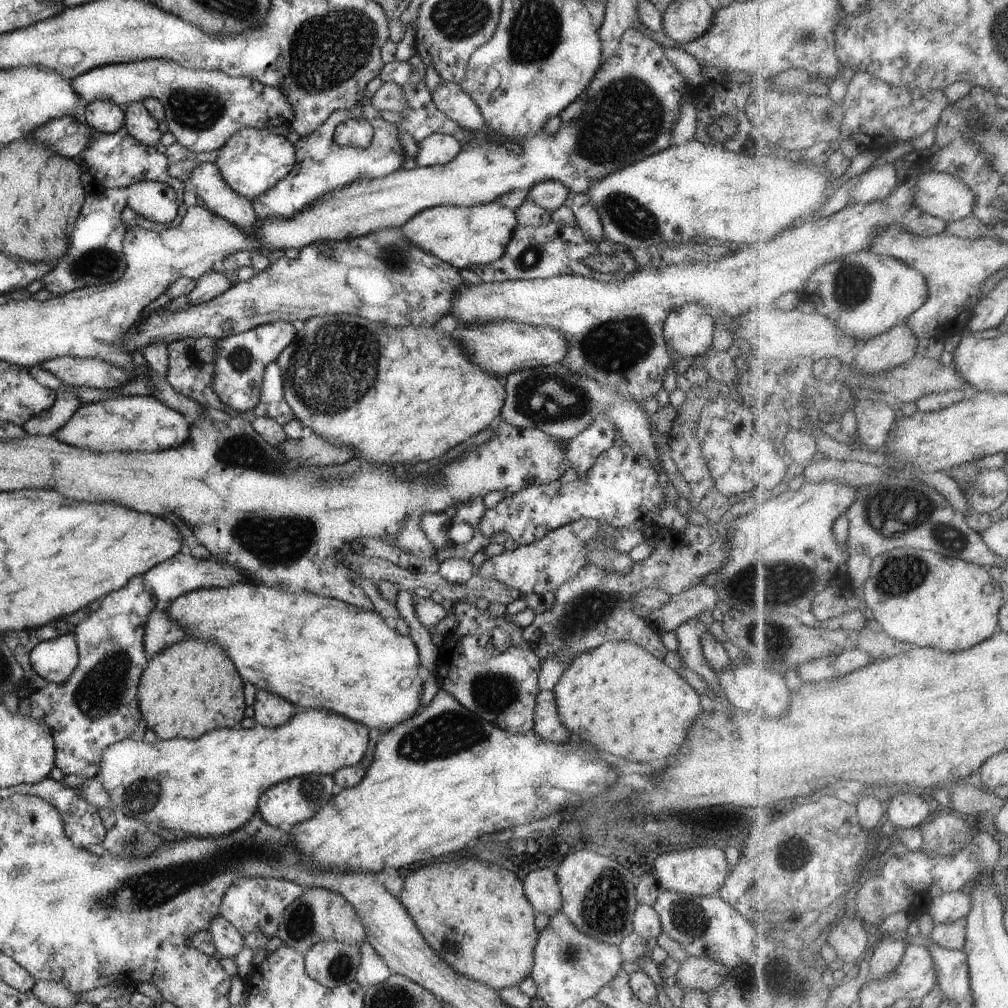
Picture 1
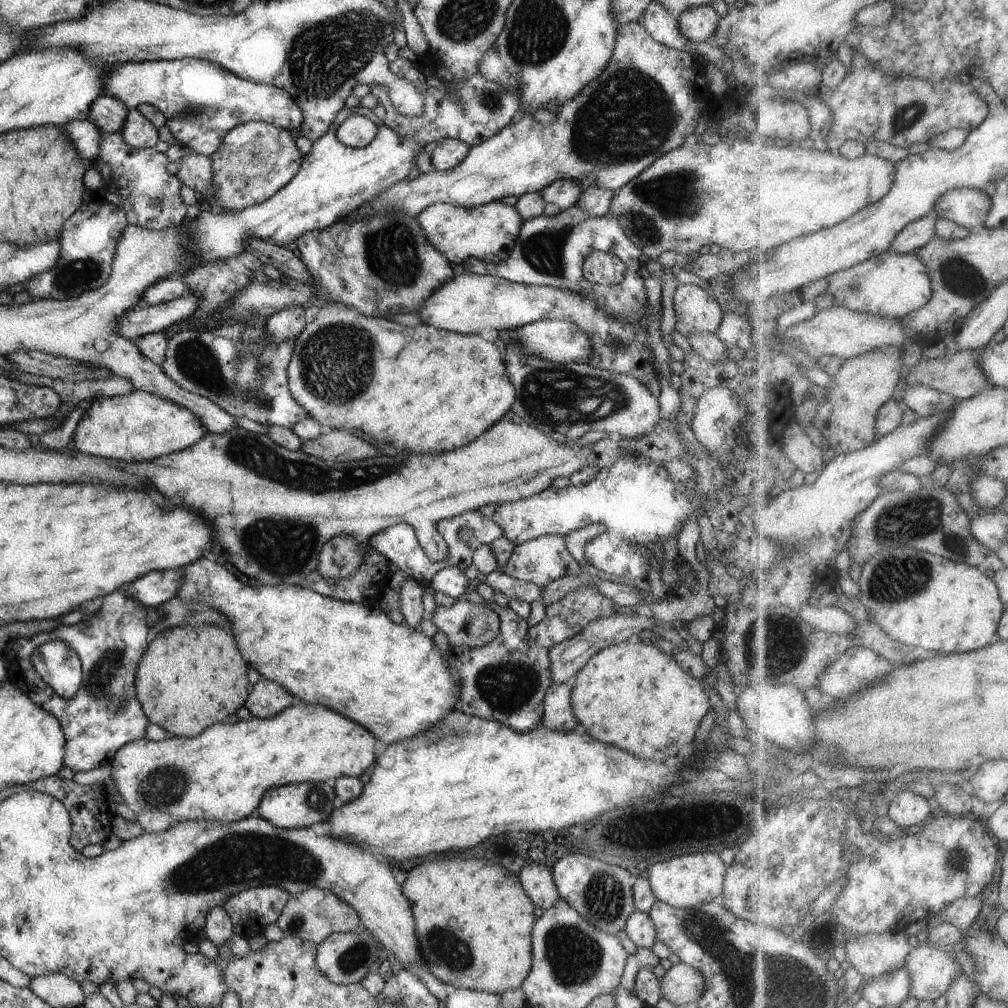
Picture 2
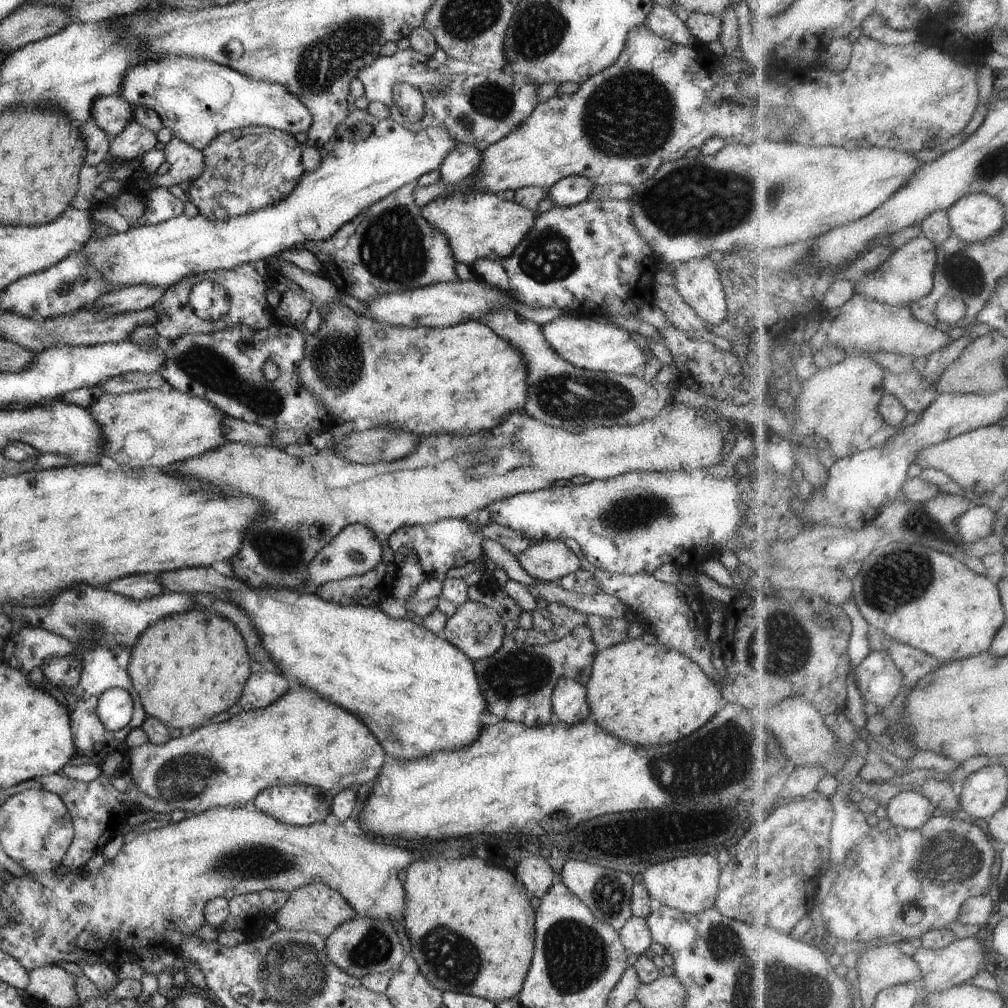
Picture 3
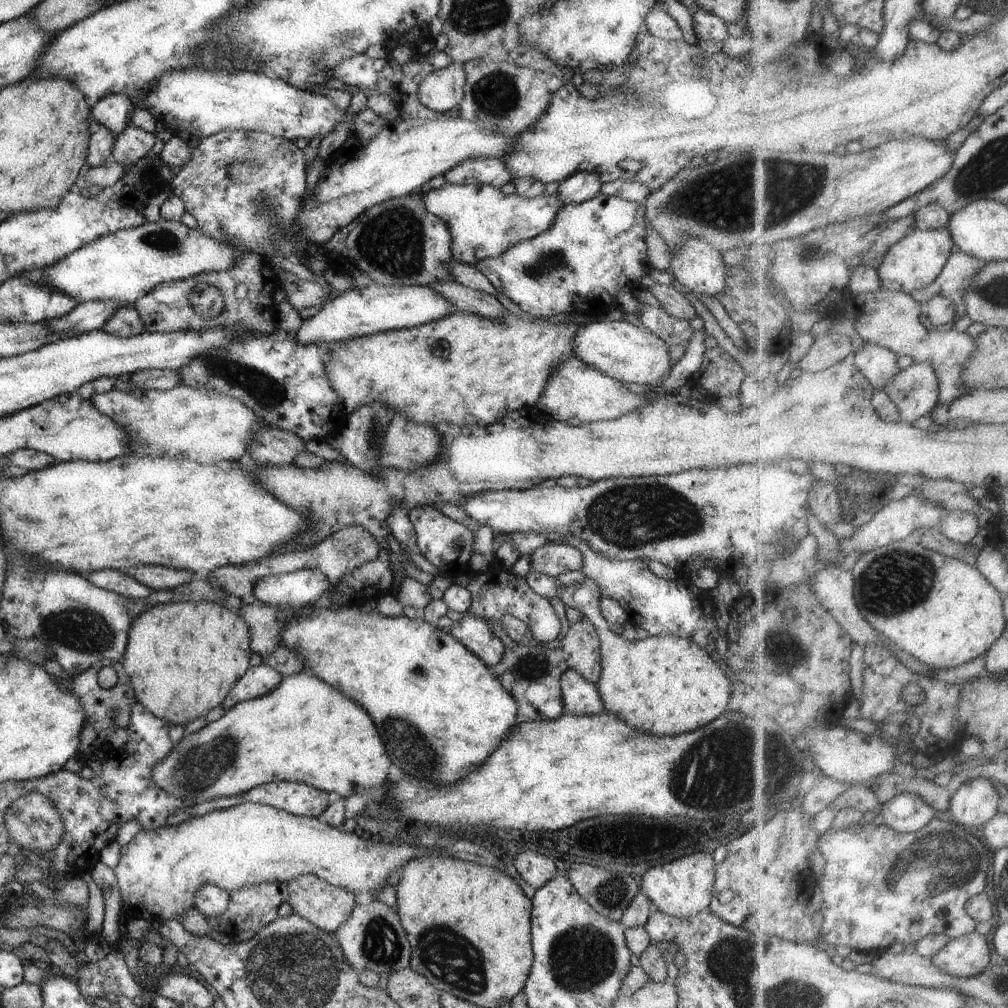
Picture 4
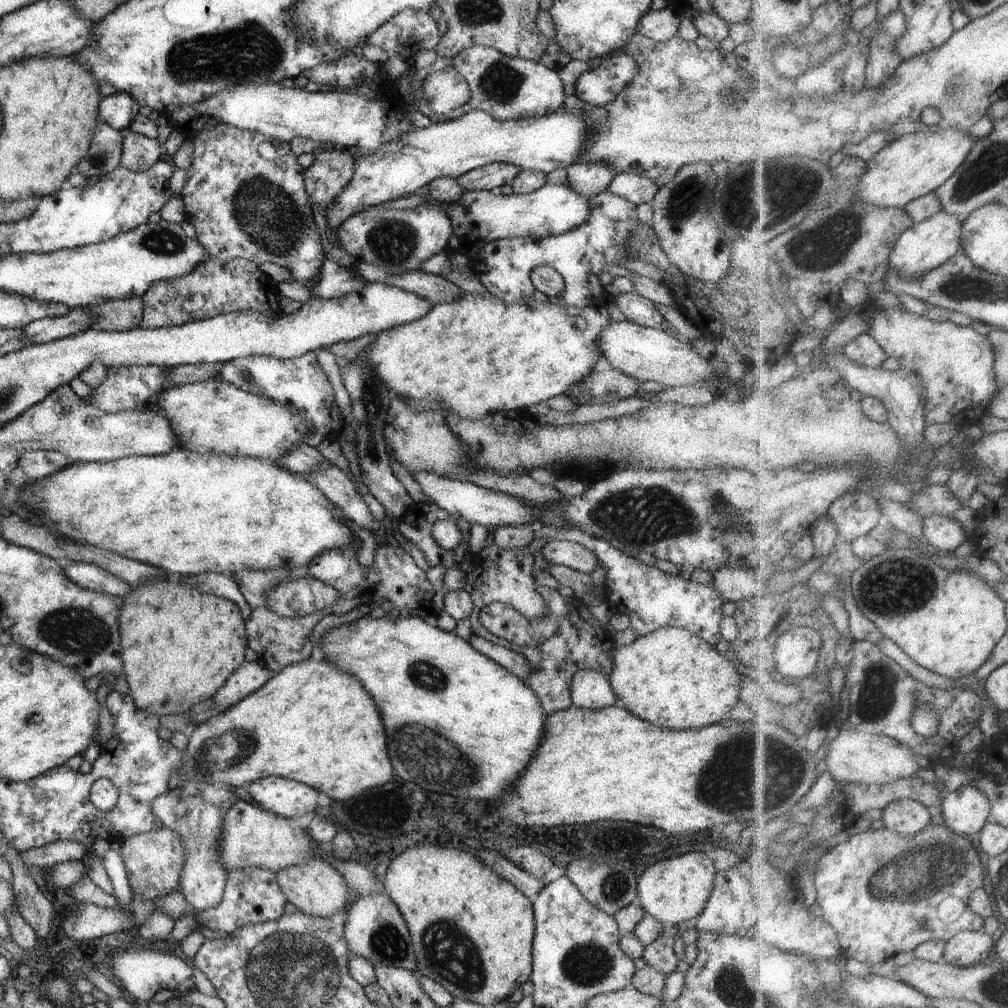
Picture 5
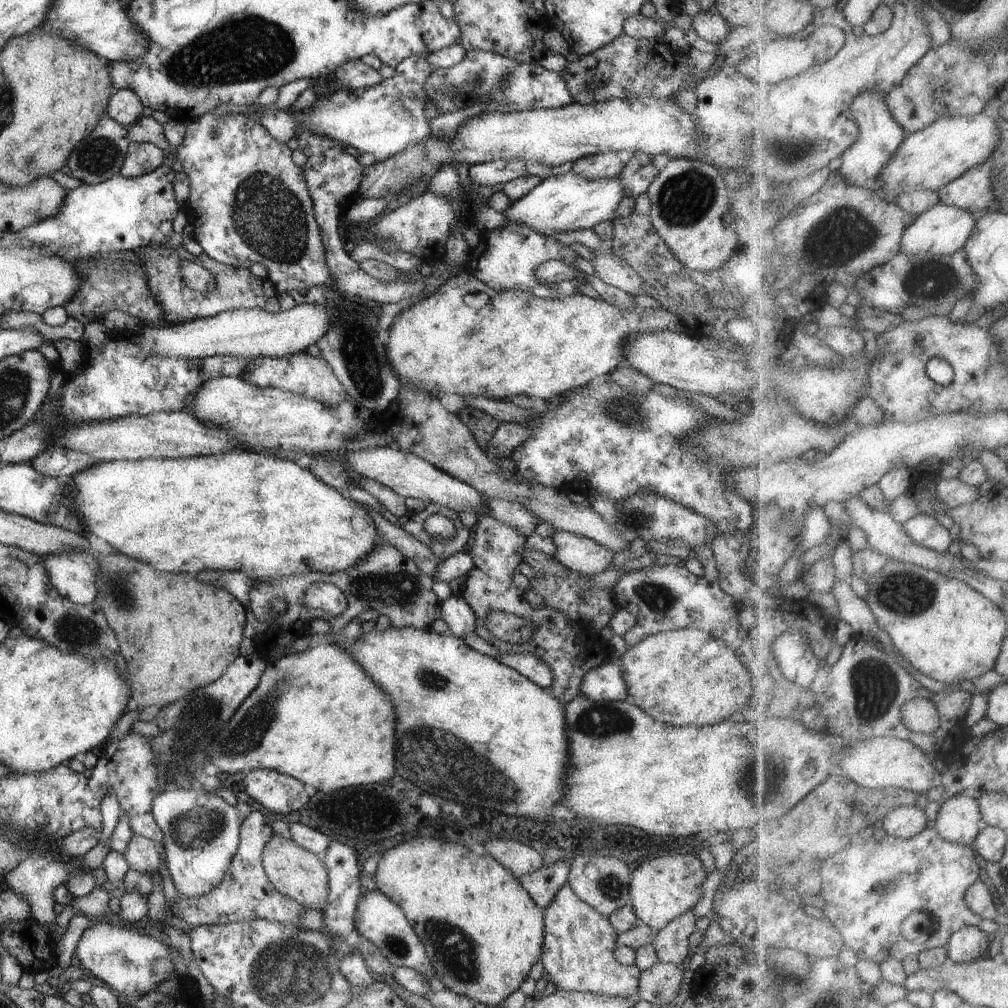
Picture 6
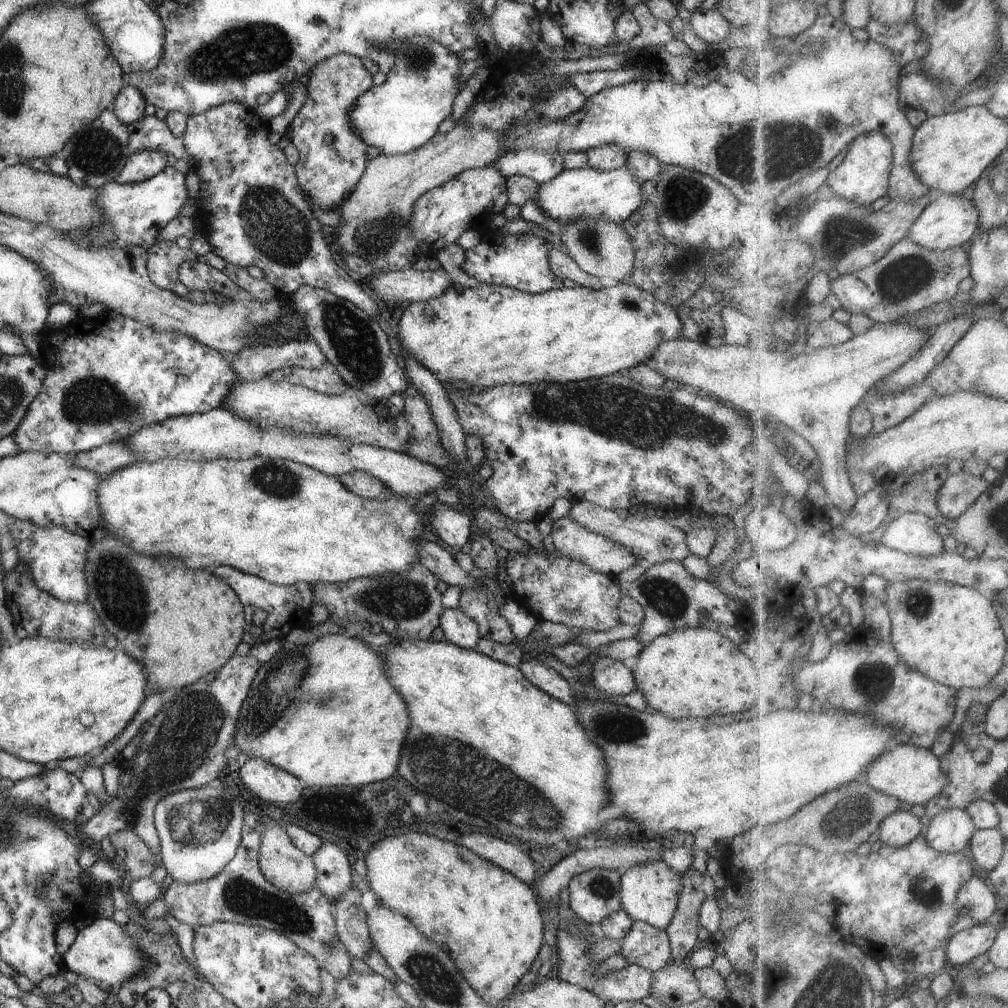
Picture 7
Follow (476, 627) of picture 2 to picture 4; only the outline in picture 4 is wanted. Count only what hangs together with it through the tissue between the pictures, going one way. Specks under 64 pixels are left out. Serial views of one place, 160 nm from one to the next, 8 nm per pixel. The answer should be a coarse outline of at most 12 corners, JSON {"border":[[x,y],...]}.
{"border":[[466,613],[450,634],[487,666],[507,655],[486,618]]}

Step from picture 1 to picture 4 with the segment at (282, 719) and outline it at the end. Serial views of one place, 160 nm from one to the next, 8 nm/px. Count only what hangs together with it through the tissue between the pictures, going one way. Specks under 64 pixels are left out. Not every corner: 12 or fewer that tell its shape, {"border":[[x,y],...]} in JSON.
{"border":[[263,664],[230,688],[221,706],[228,711],[240,702],[265,696],[282,682]]}

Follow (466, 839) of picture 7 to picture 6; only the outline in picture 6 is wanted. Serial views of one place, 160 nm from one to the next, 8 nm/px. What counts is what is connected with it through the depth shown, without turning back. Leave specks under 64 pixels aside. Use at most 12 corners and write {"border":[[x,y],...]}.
{"border":[[488,840],[481,850],[515,877],[544,867],[542,856],[519,841]]}

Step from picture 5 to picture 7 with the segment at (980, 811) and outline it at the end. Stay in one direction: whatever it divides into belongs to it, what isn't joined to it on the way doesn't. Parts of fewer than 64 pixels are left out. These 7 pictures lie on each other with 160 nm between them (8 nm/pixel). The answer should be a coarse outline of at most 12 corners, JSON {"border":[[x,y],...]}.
{"border":[[967,810],[933,818],[926,836],[939,852],[969,852],[978,831]]}

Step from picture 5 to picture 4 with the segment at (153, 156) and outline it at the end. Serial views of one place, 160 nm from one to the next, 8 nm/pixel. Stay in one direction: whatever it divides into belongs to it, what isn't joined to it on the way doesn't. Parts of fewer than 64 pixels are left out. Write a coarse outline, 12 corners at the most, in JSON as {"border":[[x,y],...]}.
{"border":[[129,125],[111,159],[123,167],[152,155],[154,133]]}

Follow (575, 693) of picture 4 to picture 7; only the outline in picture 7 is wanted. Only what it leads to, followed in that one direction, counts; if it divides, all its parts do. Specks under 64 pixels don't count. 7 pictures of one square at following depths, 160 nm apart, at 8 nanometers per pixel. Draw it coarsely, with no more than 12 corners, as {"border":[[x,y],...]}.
{"border":[[599,657],[592,664],[591,682],[608,698],[636,689],[623,662]]}

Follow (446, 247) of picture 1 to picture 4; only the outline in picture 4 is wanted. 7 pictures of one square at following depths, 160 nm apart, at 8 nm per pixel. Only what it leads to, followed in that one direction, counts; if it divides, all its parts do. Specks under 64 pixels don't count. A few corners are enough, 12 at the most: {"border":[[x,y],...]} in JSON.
{"border":[[428,187],[453,260],[476,267],[552,228],[557,195]]}

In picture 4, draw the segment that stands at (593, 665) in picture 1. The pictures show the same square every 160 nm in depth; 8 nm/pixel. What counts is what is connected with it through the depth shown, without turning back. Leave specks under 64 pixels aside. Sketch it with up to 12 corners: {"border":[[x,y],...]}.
{"border":[[558,584],[592,622],[596,684],[630,728],[675,736],[742,702],[692,639],[626,640],[588,584]]}

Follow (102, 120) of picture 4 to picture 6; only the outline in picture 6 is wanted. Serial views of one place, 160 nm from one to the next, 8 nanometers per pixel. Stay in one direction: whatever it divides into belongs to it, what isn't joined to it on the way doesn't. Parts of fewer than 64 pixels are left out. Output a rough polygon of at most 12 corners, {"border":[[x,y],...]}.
{"border":[[118,89],[106,114],[124,128],[143,116],[133,90]]}

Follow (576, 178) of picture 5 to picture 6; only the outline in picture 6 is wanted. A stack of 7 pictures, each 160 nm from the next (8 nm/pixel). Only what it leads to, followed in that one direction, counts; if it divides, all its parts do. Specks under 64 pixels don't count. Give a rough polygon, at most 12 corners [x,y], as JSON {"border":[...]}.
{"border":[[606,151],[576,160],[571,172],[588,180],[614,178],[632,157]]}

